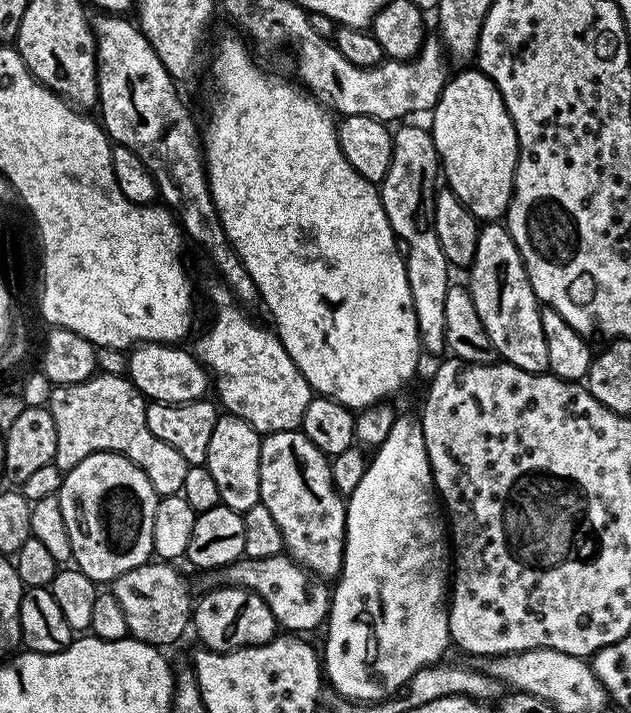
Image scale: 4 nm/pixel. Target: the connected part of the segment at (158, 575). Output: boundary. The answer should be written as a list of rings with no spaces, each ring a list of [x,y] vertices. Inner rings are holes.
[[[149,562],[134,570],[126,570],[126,574],[122,574],[116,580],[111,581],[110,590],[114,594],[114,598],[118,598],[118,603],[122,605],[128,635],[131,639],[141,640],[147,644],[165,646],[164,644],[174,643],[187,628],[189,631],[194,611],[194,595],[192,596],[187,582],[184,581],[183,574],[176,567],[177,565],[172,562]]]

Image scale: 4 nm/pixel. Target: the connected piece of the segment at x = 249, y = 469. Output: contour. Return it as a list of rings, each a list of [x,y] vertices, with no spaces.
[[[227,414],[221,415],[214,426],[214,434],[210,434],[210,450],[206,466],[210,474],[214,477],[214,482],[218,482],[218,494],[220,502],[235,512],[244,513],[250,510],[250,506],[260,503],[260,441],[261,433],[254,429],[237,416]]]

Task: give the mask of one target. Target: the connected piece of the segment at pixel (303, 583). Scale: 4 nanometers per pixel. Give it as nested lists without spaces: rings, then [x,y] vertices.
[[[281,554],[274,558],[249,560],[241,558],[229,564],[226,569],[227,583],[233,588],[245,588],[256,592],[274,614],[277,625],[288,634],[308,634],[323,625],[328,618],[332,594],[327,584],[315,572],[308,571],[296,563],[291,556]]]

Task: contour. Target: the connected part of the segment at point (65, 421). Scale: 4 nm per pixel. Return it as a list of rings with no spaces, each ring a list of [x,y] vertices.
[[[100,372],[86,378],[86,382],[55,385],[46,405],[50,418],[54,418],[54,430],[58,433],[54,463],[62,470],[67,470],[78,466],[78,462],[82,462],[82,458],[86,458],[91,452],[117,452],[137,464],[142,474],[146,474],[150,486],[154,486],[157,497],[181,495],[186,482],[186,470],[190,465],[186,458],[182,458],[182,454],[178,454],[178,450],[174,450],[174,446],[162,442],[162,438],[157,438],[151,432],[150,425],[146,423],[148,406],[149,401],[145,400],[127,375],[115,376]]]

